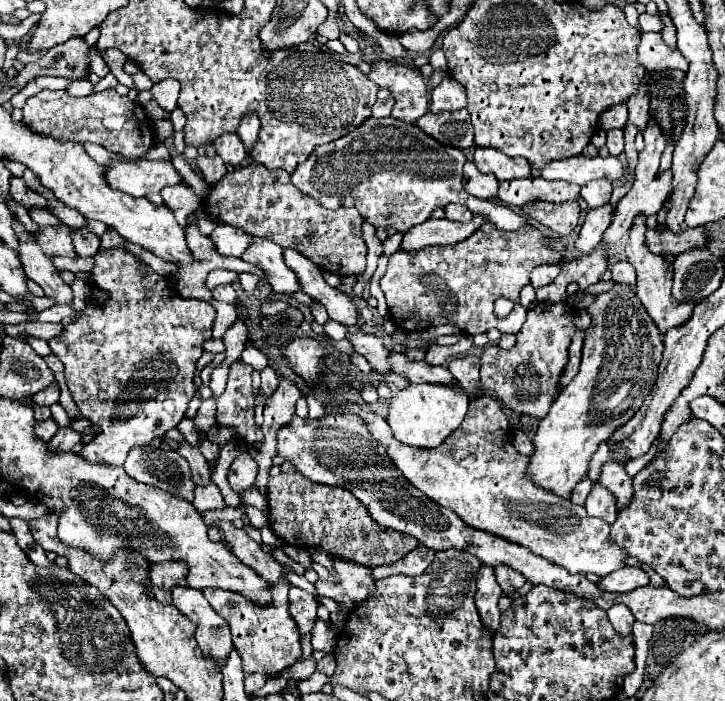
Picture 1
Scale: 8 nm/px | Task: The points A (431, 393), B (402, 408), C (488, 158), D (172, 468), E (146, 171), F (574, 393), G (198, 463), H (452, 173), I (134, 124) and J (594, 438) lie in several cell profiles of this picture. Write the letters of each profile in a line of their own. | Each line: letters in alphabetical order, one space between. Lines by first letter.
A B
C
D
E
F J
G
H
I

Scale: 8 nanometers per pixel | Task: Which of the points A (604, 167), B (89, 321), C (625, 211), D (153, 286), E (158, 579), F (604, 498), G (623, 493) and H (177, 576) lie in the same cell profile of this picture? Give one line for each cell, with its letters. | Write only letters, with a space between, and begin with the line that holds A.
A
B D
C
E H
F
G

